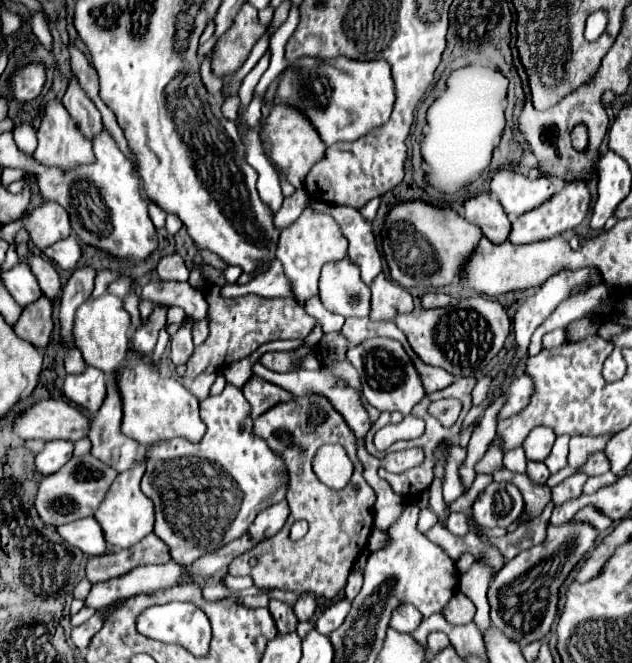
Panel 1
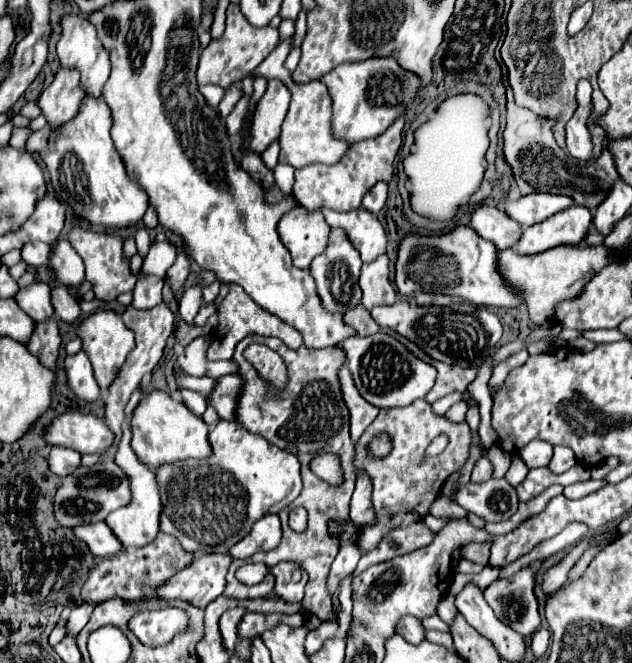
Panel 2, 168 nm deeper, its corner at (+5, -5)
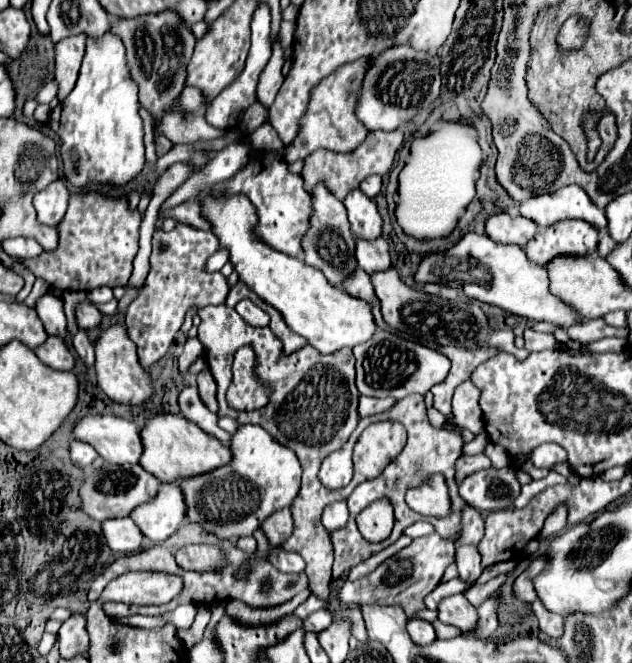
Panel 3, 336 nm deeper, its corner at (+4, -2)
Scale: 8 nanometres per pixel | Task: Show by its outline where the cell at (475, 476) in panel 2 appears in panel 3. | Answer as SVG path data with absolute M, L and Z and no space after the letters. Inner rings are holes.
M488 443L484 450L484 454L491 460L492 467L499 469L508 466L511 463L511 456L507 451L498 444Z

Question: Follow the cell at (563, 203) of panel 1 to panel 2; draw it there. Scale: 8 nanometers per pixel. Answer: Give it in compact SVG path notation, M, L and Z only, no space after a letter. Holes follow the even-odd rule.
M572 205L570 209L564 209L524 229L516 251L520 255L536 255L556 245L576 245L588 233L590 219L592 215L588 209L584 209L582 205Z

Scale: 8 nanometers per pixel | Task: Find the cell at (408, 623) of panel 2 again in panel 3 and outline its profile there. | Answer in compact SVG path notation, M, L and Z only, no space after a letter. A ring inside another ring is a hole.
M411 618L409 624L407 624L407 630L409 630L409 636L413 638L413 642L417 646L427 646L437 638L433 624L425 622L425 620L419 620L419 618Z

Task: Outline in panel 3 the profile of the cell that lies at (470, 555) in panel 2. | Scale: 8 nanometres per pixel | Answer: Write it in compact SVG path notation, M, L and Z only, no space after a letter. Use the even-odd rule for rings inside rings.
M467 505L467 508L462 510L461 520L461 538L457 538L455 546L461 546L461 544L479 544L479 540L484 535L484 519L480 512Z

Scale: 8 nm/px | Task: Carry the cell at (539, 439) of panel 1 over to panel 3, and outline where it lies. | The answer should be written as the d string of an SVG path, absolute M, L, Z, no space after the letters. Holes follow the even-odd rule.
M541 444L541 446L537 446L537 450L533 450L533 454L529 454L529 458L525 458L525 460L531 460L535 468L551 470L555 464L567 460L567 452L565 452L561 446L557 446L557 444Z

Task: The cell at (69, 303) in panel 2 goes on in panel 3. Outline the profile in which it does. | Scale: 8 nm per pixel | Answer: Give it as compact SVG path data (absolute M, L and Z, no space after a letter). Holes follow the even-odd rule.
M89 302L79 304L75 314L77 314L77 324L79 324L79 328L83 328L83 330L89 330L89 328L99 326L99 322L101 322L101 318L103 318L103 314L101 314L93 304L89 304Z

